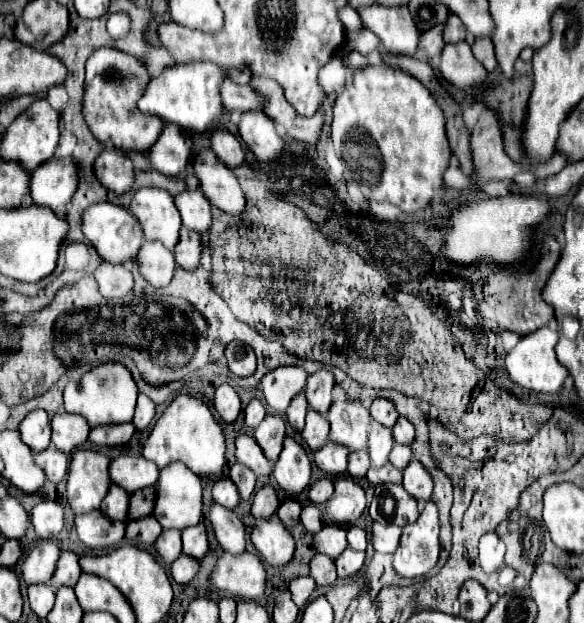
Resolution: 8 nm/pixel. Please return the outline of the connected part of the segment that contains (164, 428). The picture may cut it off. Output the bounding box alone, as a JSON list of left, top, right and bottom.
[142,394,226,476]

